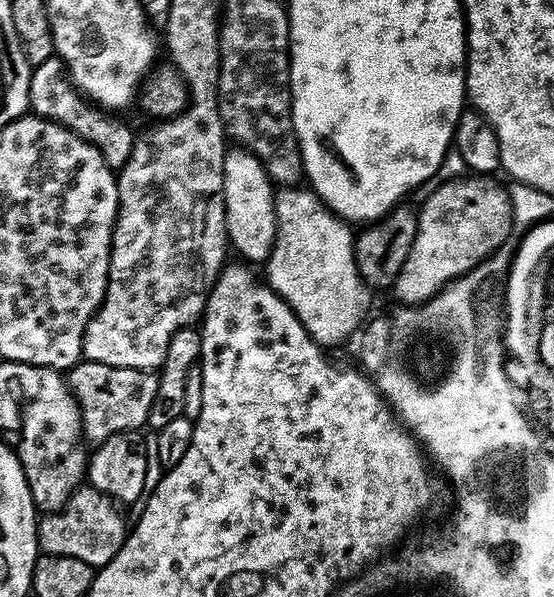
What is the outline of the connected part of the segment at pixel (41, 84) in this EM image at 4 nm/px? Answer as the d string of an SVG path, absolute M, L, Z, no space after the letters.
M52 55L45 62L34 65L31 70L31 81L29 82L29 108L36 116L44 116L61 127L75 132L85 142L89 142L105 158L105 162L113 170L122 169L129 158L137 139L119 120L114 120L114 115L92 106L84 97L79 95L67 68L58 56Z

